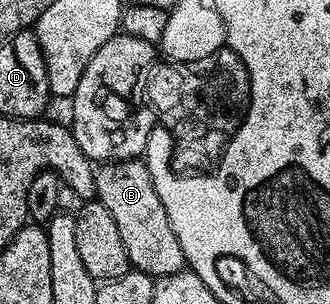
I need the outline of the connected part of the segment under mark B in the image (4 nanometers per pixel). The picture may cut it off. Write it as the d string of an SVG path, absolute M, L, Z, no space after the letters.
M143 160L113 161L104 163L95 170L95 200L101 201L114 215L114 224L118 226L118 235L122 235L122 243L126 247L129 262L139 272L147 273L153 279L169 277L171 273L179 273L185 268L184 252L178 243L178 235L174 235L174 227L170 227L170 219L166 215L166 207L162 207L162 199L158 199L158 191L154 191L154 179L150 179L150 171Z

